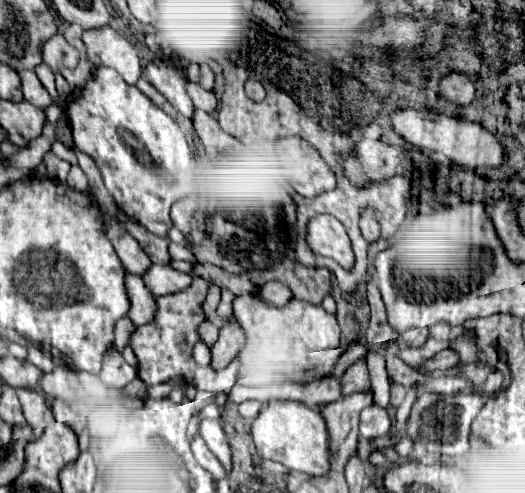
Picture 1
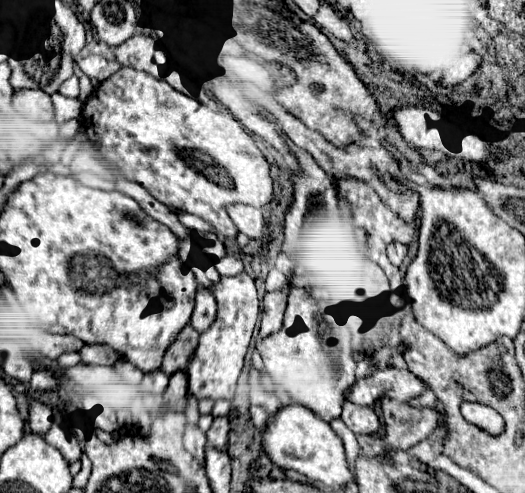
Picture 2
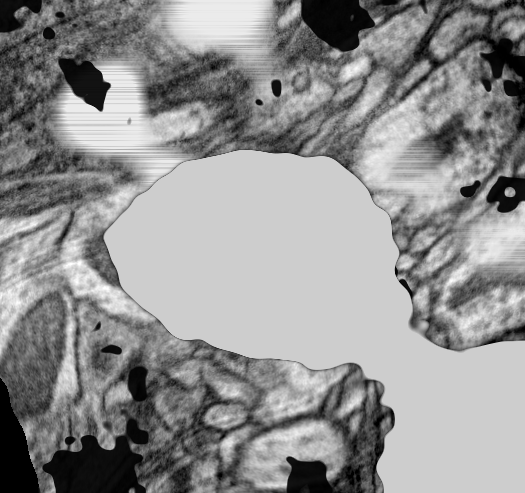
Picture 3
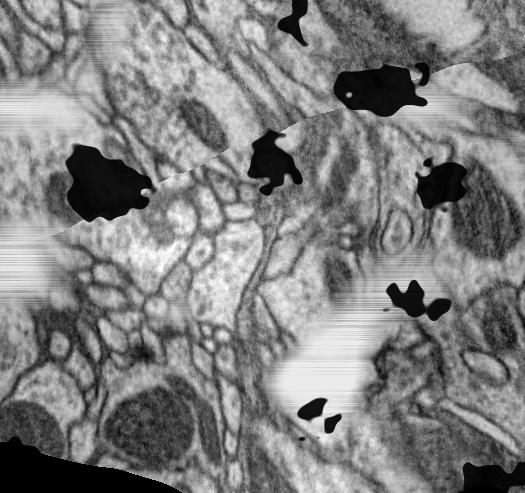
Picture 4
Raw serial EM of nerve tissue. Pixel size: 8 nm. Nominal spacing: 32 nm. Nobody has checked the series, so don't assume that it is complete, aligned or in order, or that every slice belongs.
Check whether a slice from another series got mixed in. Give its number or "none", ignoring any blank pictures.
none

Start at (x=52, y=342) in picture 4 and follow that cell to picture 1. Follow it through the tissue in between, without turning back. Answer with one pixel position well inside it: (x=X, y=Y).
(x=10, y=409)

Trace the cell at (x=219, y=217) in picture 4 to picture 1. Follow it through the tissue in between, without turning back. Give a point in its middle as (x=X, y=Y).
(x=135, y=260)

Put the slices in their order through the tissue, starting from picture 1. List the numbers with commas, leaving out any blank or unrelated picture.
1, 3, 2, 4

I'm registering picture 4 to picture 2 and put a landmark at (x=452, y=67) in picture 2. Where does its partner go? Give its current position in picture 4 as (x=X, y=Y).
(x=453, y=32)

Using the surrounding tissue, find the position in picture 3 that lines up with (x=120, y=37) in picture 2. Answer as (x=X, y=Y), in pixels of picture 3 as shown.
(x=482, y=6)

